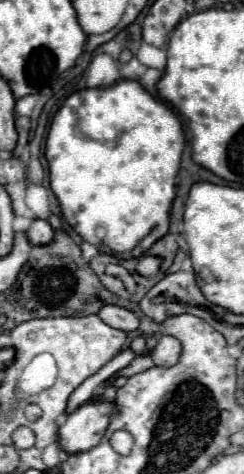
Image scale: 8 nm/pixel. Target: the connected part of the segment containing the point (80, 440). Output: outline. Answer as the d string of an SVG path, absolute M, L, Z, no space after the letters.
M87 401L77 411L65 417L65 421L57 429L57 443L69 455L89 451L99 443L103 431L107 429L111 411L115 411L113 403Z

